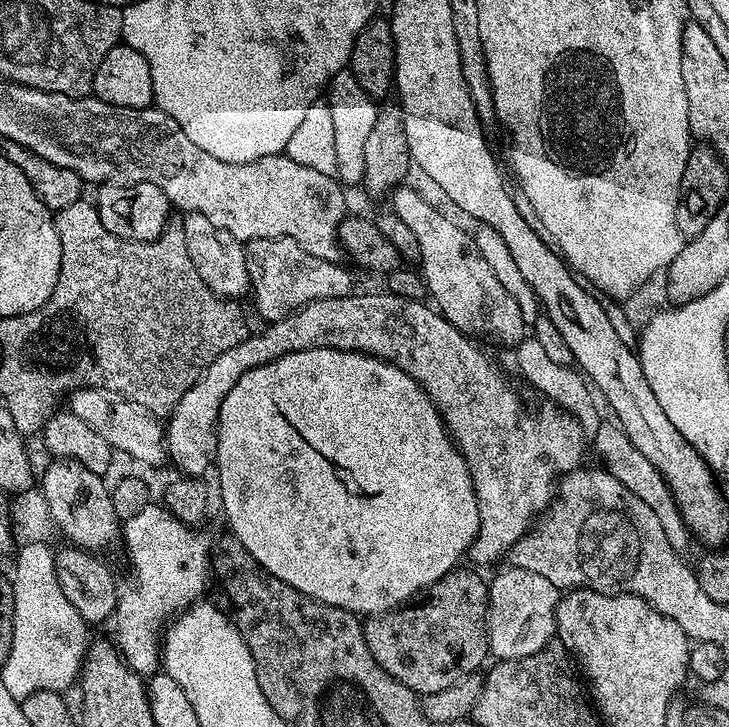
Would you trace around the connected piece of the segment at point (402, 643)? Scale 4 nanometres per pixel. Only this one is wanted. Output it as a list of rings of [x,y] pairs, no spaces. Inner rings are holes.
[[[464,567],[453,568],[427,589],[421,604],[412,602],[363,621],[366,646],[370,646],[374,662],[411,692],[427,694],[446,690],[446,686],[454,686],[462,677],[479,673],[480,663],[489,659],[489,581],[471,572],[476,571],[471,567]]]

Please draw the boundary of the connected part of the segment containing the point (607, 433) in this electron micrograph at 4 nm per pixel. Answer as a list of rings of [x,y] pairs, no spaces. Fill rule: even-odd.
[[[601,422],[594,435],[594,441],[596,441],[597,452],[604,456],[602,464],[607,472],[614,474],[614,478],[618,478],[618,482],[622,482],[622,486],[626,486],[626,490],[630,490],[630,494],[642,498],[642,502],[646,502],[646,506],[650,506],[650,510],[654,510],[662,530],[666,530],[666,538],[670,538],[670,542],[676,549],[684,550],[688,540],[690,541],[690,533],[678,510],[674,494],[668,483],[662,478],[662,474],[658,474],[658,470],[654,470],[654,465],[634,447],[634,442],[630,442],[630,438],[626,438],[626,434],[615,422]]]

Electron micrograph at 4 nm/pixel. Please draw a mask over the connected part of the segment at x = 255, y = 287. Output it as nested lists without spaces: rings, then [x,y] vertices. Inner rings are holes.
[[[290,238],[247,241],[246,266],[252,283],[250,300],[256,303],[256,312],[264,322],[286,318],[315,300],[347,296],[353,291],[352,276],[343,263],[314,258]]]

